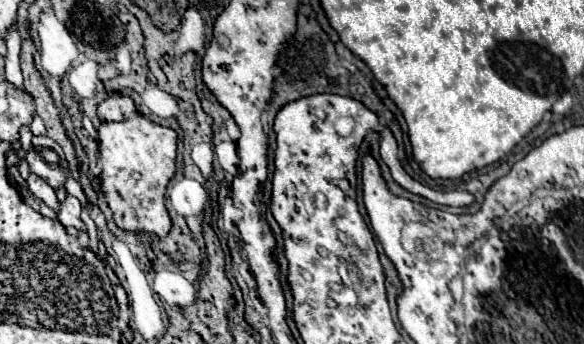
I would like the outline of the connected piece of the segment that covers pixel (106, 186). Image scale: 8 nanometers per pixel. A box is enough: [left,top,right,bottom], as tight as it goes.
[99,114,177,236]

